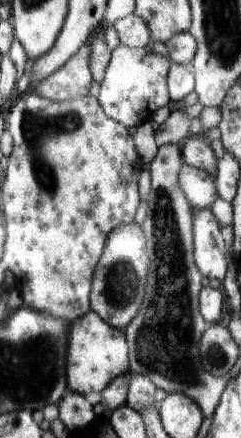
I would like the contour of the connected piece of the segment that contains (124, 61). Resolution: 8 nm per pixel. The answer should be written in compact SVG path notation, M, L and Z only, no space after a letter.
M118 45L114 49L112 55L112 63L108 67L106 79L100 85L100 103L104 107L104 111L120 121L126 127L138 127L144 121L152 121L154 113L168 105L172 99L170 95L170 85L168 85L168 75L172 71L172 59L164 57L164 55L156 55L154 51L146 51L146 49L132 49L128 45Z

